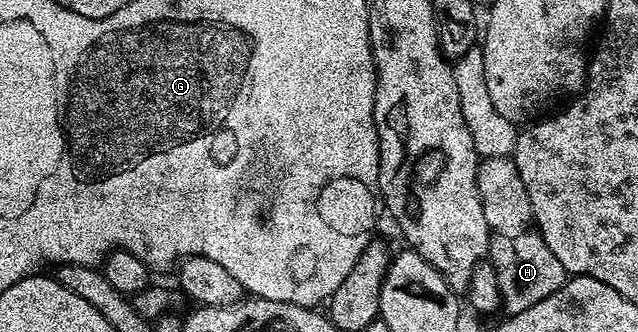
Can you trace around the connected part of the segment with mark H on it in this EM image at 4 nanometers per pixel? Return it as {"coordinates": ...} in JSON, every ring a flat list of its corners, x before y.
{"coordinates":[[527,231,515,237,495,236,490,242,489,264,494,266,494,274,502,292,502,304,507,314,523,313,528,307,548,299,565,285,568,280,566,268,548,251,548,243,537,232]]}

